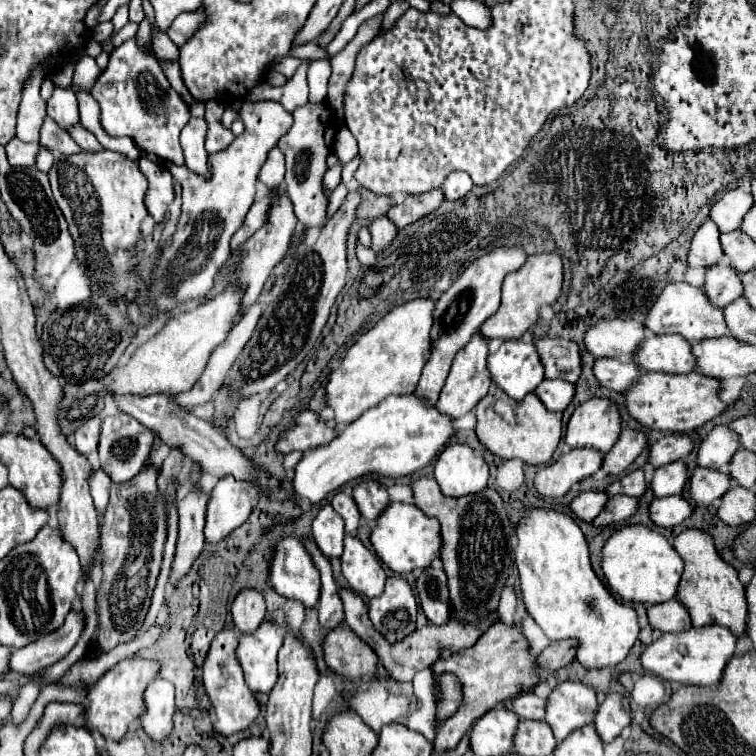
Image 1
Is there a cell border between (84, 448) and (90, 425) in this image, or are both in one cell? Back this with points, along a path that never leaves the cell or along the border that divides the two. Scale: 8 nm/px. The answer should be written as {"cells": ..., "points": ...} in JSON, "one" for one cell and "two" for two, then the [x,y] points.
{"cells":"one","points":[[87,445]]}

